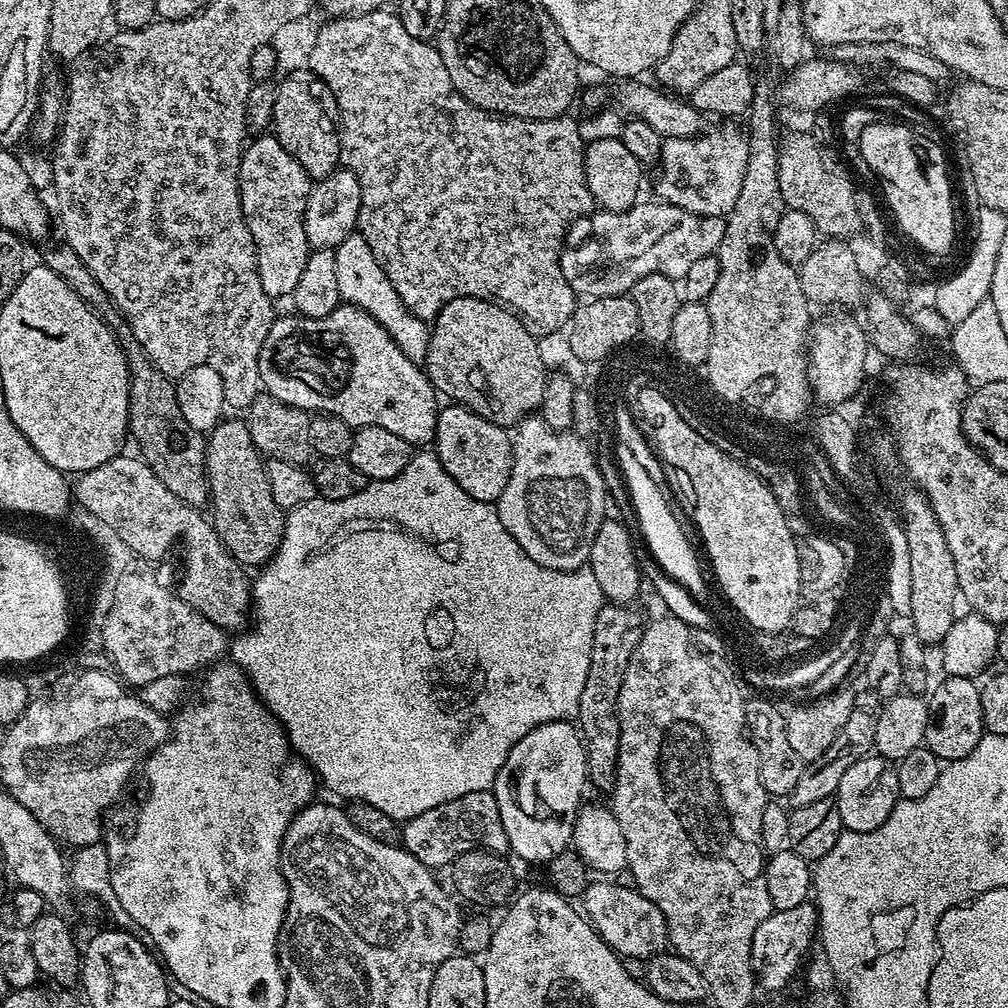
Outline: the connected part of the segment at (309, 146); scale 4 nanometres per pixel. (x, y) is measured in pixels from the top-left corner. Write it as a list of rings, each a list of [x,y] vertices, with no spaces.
[[[296,68],[284,81],[276,84],[271,131],[282,146],[306,170],[313,182],[324,180],[341,167],[338,113],[328,85],[312,73],[311,68]]]

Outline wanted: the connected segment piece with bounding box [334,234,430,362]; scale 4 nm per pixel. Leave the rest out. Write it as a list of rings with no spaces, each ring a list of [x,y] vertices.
[[[359,234],[347,236],[334,251],[341,301],[361,308],[363,312],[369,312],[388,331],[390,338],[394,338],[402,354],[417,362],[423,361],[428,349],[429,325],[419,320],[413,312],[408,311],[398,290],[390,286],[390,278],[386,278],[386,270],[382,270],[378,258],[374,258],[370,246],[366,246],[366,238],[362,238]]]

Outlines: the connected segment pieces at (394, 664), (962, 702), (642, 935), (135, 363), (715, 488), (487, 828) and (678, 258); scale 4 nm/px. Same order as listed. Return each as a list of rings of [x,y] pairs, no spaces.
[[[432,450],[417,451],[410,458],[410,462],[402,474],[389,480],[374,480],[365,483],[364,489],[350,494],[350,498],[341,500],[317,498],[291,509],[284,522],[282,542],[276,553],[273,554],[272,561],[263,565],[259,569],[258,575],[260,577],[257,580],[255,577],[250,584],[250,608],[254,613],[254,619],[247,631],[240,634],[245,634],[245,636],[240,636],[237,640],[235,637],[231,641],[231,663],[237,664],[246,673],[252,688],[260,697],[260,701],[275,714],[280,725],[284,727],[284,733],[288,736],[288,743],[292,745],[293,752],[301,760],[307,762],[308,767],[316,773],[319,783],[323,787],[325,784],[334,795],[345,796],[345,801],[351,802],[358,800],[360,784],[364,784],[368,778],[372,778],[376,774],[384,774],[384,778],[386,778],[386,774],[390,770],[398,770],[398,772],[402,772],[402,808],[404,808],[404,766],[418,766],[418,760],[500,760],[500,752],[484,752],[484,744],[508,744],[513,748],[519,740],[526,738],[526,734],[530,734],[530,730],[534,730],[539,724],[555,720],[571,721],[575,717],[578,702],[582,699],[582,686],[586,686],[586,674],[590,670],[590,646],[594,638],[594,622],[598,618],[598,610],[602,610],[602,606],[606,602],[602,594],[602,586],[598,586],[598,578],[594,578],[591,568],[585,566],[577,568],[574,572],[559,572],[538,566],[538,562],[534,562],[534,558],[530,558],[526,554],[526,550],[522,550],[518,546],[518,542],[514,542],[514,538],[508,533],[506,526],[502,526],[502,518],[497,514],[495,507],[478,498],[470,498],[470,494],[466,494],[466,490],[462,490],[462,486],[458,486],[458,482],[454,482],[454,478],[450,478],[450,474],[446,474],[442,462]]]
[[[945,675],[943,679],[936,689],[931,689],[927,697],[928,721],[923,747],[931,750],[940,761],[947,762],[966,758],[966,754],[970,754],[970,750],[978,746],[978,742],[986,733],[982,722],[982,702],[977,681],[967,676]]]
[[[600,878],[597,882],[589,883],[582,897],[583,915],[599,936],[616,951],[617,956],[629,958],[628,956],[657,956],[669,947],[668,927],[666,918],[650,898],[646,898],[637,892],[635,888],[618,886],[615,882]]]
[[[63,242],[51,244],[49,243],[47,245],[49,248],[41,254],[39,263],[43,267],[54,270],[54,274],[58,274],[58,278],[62,278],[62,282],[66,282],[70,286],[70,290],[74,290],[74,294],[78,294],[78,298],[82,298],[82,302],[86,302],[86,306],[92,309],[103,320],[104,325],[113,332],[121,350],[124,351],[124,357],[128,363],[128,381],[130,382],[128,431],[131,439],[136,439],[136,444],[140,447],[139,455],[148,463],[150,470],[154,470],[154,474],[158,474],[158,478],[162,478],[162,486],[166,486],[166,490],[170,490],[170,494],[182,498],[182,502],[186,502],[191,508],[203,509],[209,503],[208,479],[206,478],[206,450],[208,446],[205,433],[194,430],[194,426],[190,426],[186,423],[186,418],[182,418],[182,410],[178,410],[175,383],[166,374],[162,374],[162,370],[158,370],[158,366],[152,364],[152,359],[142,350],[138,338],[134,338],[134,330],[130,330],[120,309],[108,297],[106,290],[102,290],[98,278],[94,278],[94,274],[90,274],[90,270],[86,270],[86,262],[82,262],[82,258],[78,258],[78,254],[74,254],[70,245]]]
[[[718,446],[704,448],[686,466],[673,466],[671,471],[688,479],[692,487],[692,496],[696,499],[696,528],[700,531],[700,540],[708,551],[712,572],[728,599],[727,603],[740,607],[741,614],[748,616],[751,624],[780,624],[780,618],[788,616],[786,574],[796,572],[796,551],[790,550],[788,540],[788,531],[793,525],[784,517],[782,506],[764,481],[759,480],[742,462],[738,462],[736,457],[725,452],[716,456],[718,449]]]
[[[491,791],[462,794],[462,798],[454,798],[450,802],[442,802],[442,806],[434,806],[434,810],[426,810],[414,818],[403,821],[402,846],[418,862],[433,870],[447,869],[453,860],[457,860],[462,852],[471,852],[473,848],[483,848],[486,852],[501,854],[509,851],[506,830],[502,826],[502,818],[498,814],[498,802]]]
[[[637,202],[624,212],[600,210],[600,220],[596,220],[596,228],[600,228],[600,236],[604,236],[604,260],[600,260],[600,284],[592,284],[591,299],[625,295],[643,280],[655,275],[667,276],[669,272],[686,274],[686,270],[690,270],[690,265],[698,262],[698,258],[706,258],[719,249],[726,227],[721,217],[699,216],[673,204],[655,203]]]

